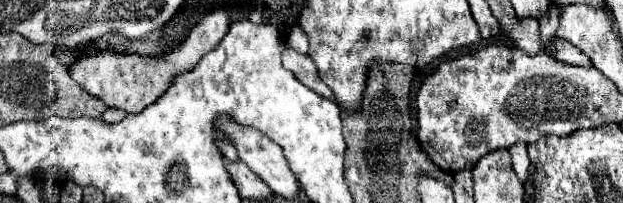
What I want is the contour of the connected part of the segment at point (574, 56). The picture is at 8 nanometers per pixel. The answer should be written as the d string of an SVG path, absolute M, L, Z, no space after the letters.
M557 41L553 47L553 57L563 61L563 63L569 63L569 65L581 65L581 67L591 67L591 59L583 53L583 51L577 51L577 47L573 47L571 43L565 43L565 41Z

